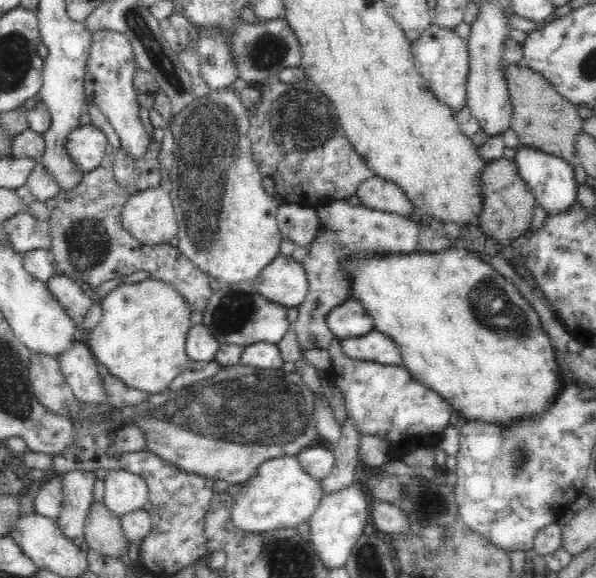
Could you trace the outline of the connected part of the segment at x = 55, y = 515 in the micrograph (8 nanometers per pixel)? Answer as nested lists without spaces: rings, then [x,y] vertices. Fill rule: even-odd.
[[[51,473],[34,499],[35,513],[56,521],[62,513],[64,496],[61,474]]]

